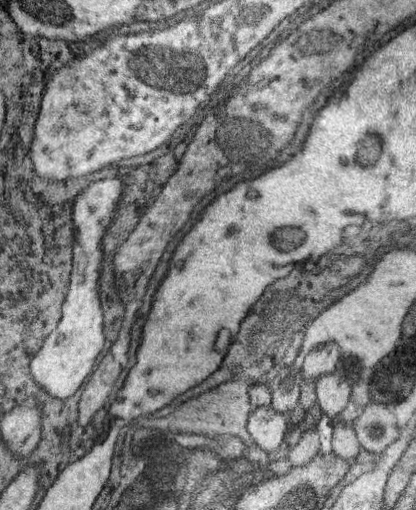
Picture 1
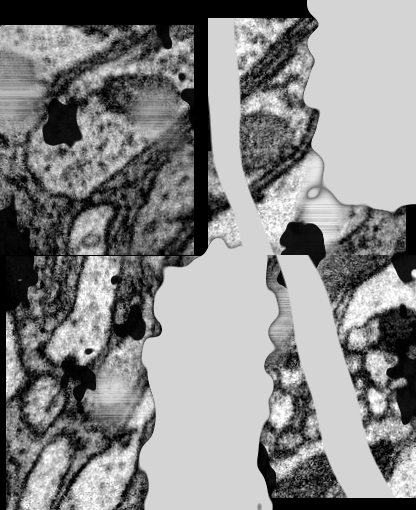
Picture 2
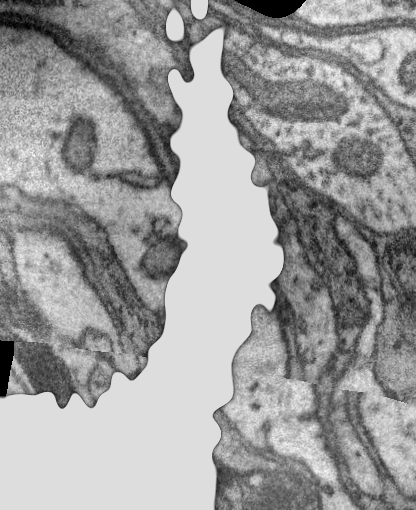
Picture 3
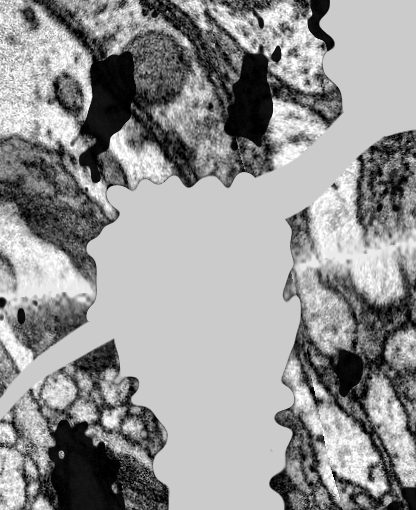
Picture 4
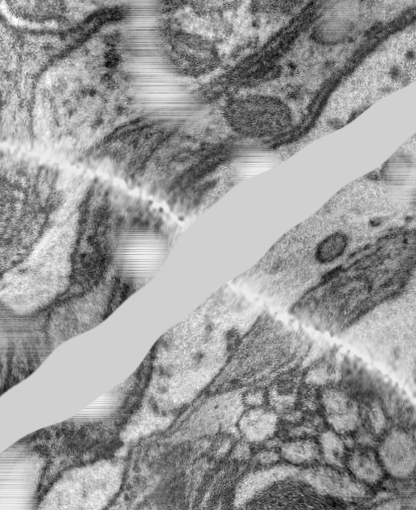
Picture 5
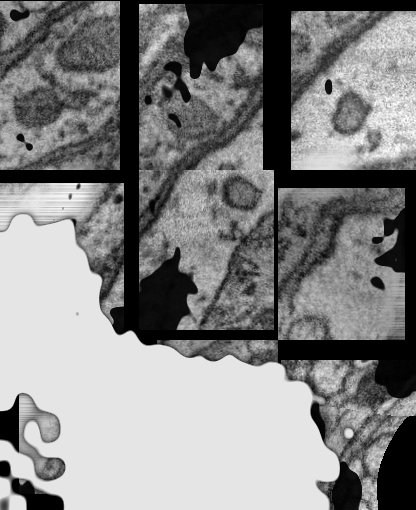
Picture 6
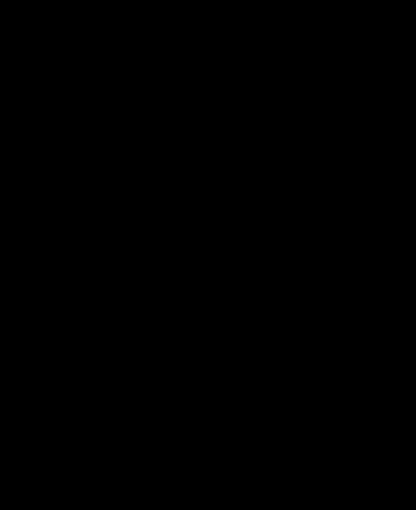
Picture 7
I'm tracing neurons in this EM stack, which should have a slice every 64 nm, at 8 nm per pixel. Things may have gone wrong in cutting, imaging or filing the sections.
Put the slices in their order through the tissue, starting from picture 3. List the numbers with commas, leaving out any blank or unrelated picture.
3, 6, 1, 5, 2, 4

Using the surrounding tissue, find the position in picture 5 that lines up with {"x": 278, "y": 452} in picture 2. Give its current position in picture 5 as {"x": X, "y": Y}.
{"x": 251, "y": 471}

